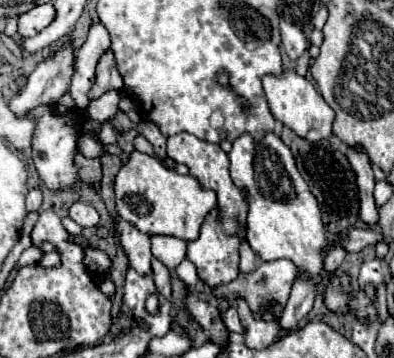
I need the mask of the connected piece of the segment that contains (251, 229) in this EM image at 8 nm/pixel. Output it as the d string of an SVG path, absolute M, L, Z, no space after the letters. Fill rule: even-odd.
M273 133L265 135L261 141L255 141L251 135L241 135L233 141L229 161L233 183L237 187L247 187L247 241L255 255L263 261L285 257L297 263L297 267L301 267L301 279L323 277L325 283L319 287L323 287L325 307L333 313L347 313L351 301L351 277L349 273L327 273L323 267L327 255L323 215L317 199L313 199L307 183L297 171L291 149Z

